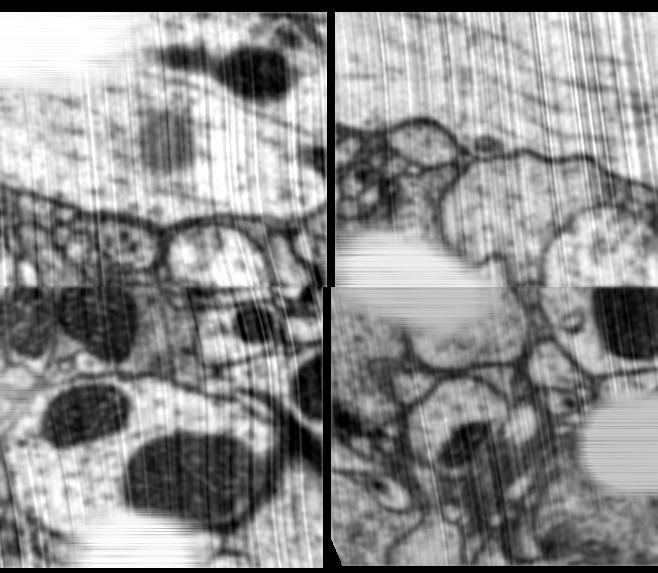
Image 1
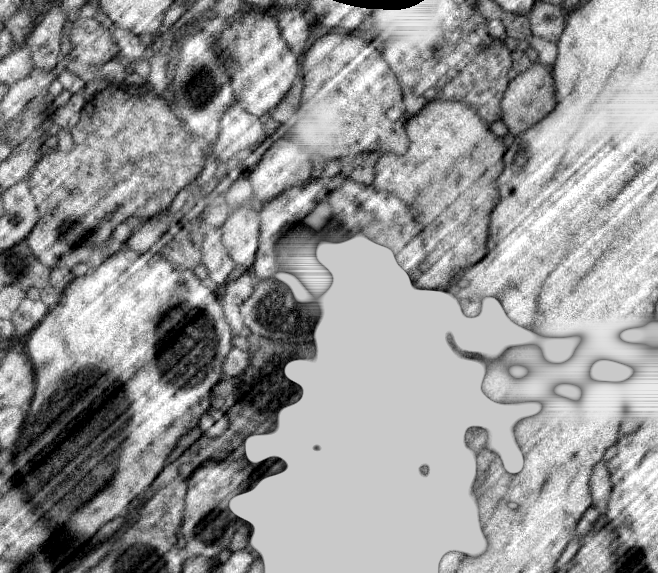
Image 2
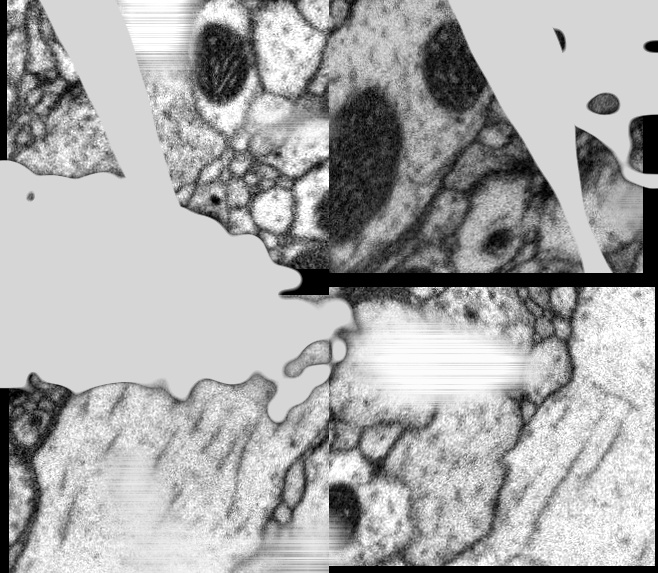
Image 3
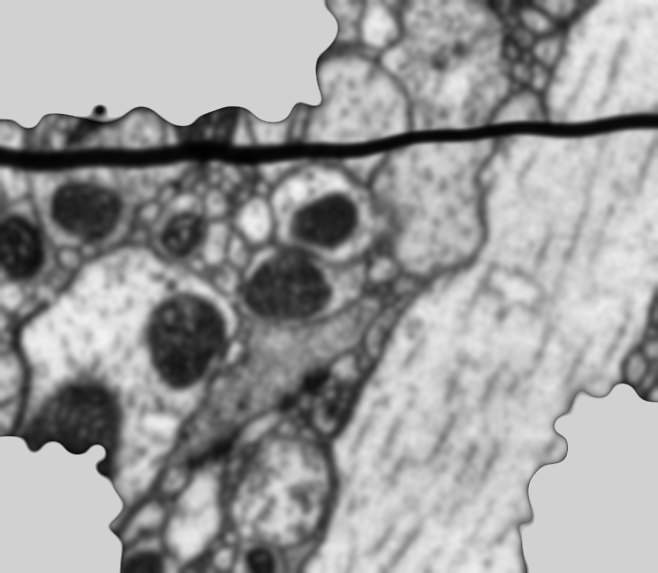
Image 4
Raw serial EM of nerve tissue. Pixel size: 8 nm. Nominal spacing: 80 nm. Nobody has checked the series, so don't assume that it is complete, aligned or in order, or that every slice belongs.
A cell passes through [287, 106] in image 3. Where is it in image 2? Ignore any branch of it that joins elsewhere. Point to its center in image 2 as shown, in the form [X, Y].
[240, 129]

